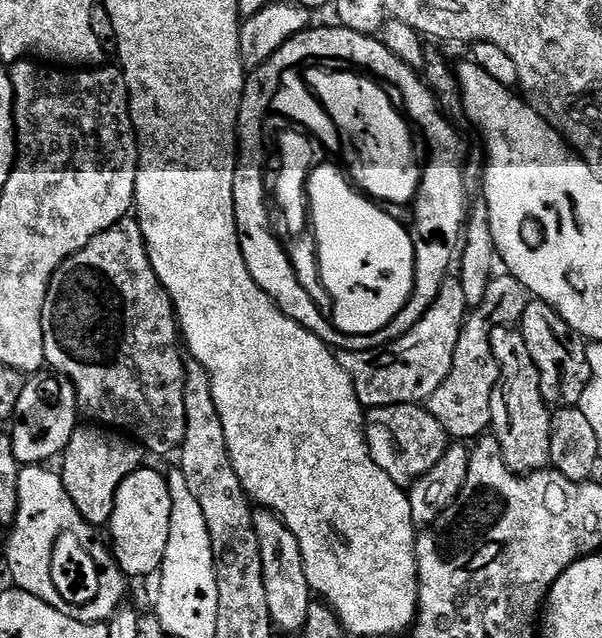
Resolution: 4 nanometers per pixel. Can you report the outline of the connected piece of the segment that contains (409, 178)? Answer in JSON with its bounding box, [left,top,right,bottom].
[234,24,466,351]

